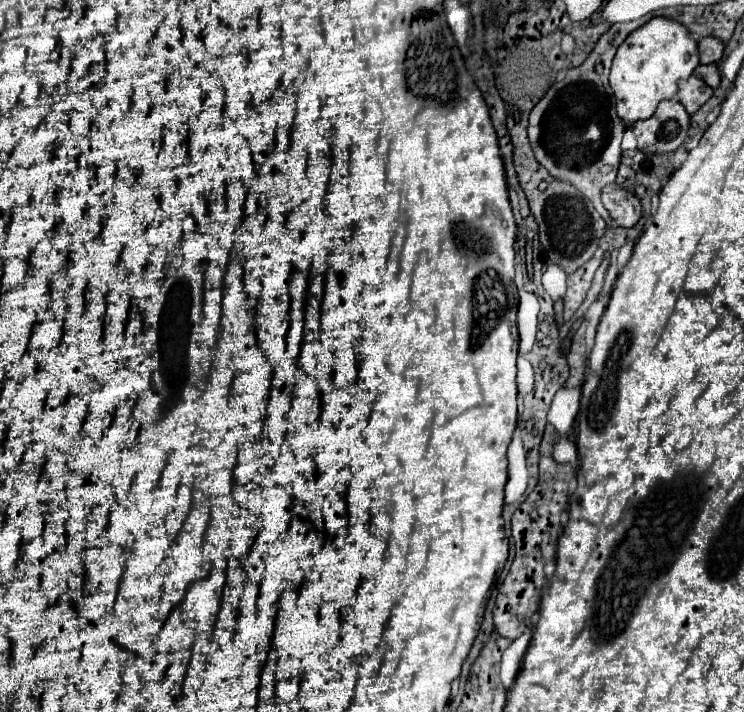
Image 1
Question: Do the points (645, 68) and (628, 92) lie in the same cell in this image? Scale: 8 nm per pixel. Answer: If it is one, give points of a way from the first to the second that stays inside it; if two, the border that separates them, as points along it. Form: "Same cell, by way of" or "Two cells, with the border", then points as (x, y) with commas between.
Same cell, by way of (637, 88)

